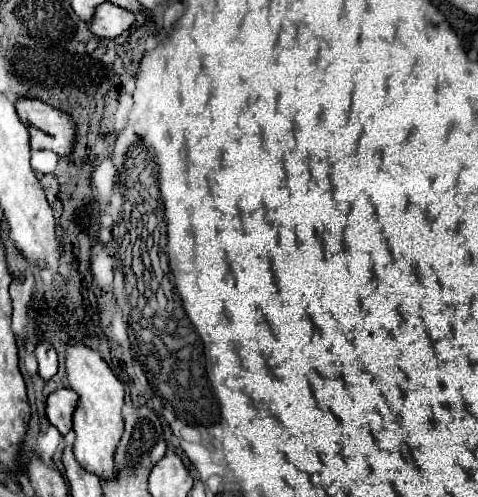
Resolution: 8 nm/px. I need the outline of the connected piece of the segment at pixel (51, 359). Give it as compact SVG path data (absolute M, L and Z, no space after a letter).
M38 345L34 349L34 355L36 355L36 361L38 361L38 375L44 381L50 381L56 375L56 371L58 371L56 351L50 345Z

